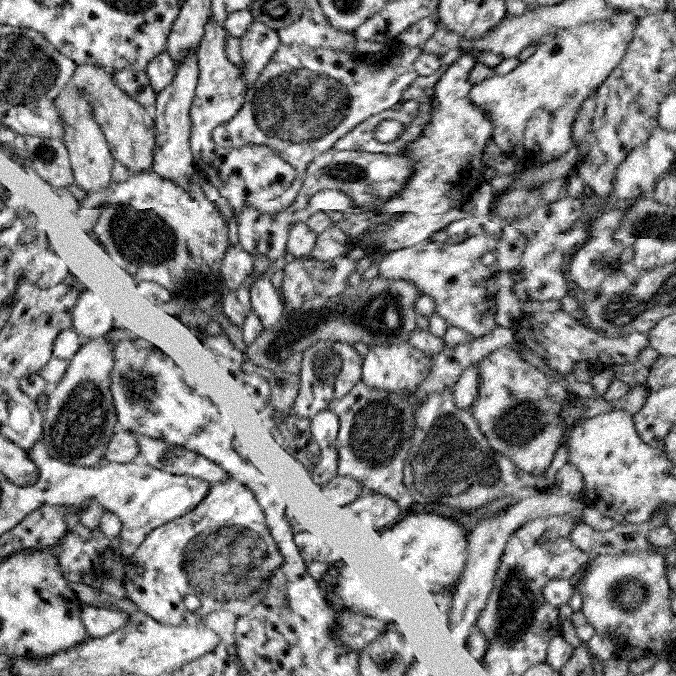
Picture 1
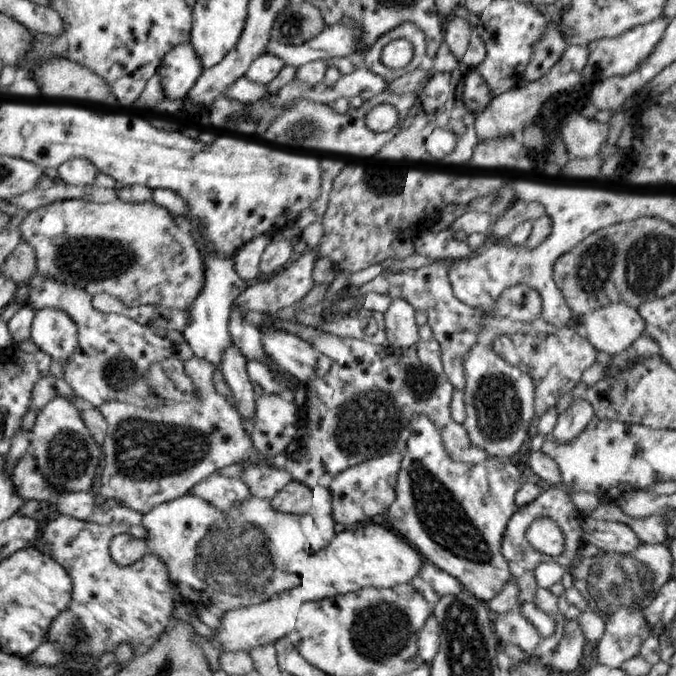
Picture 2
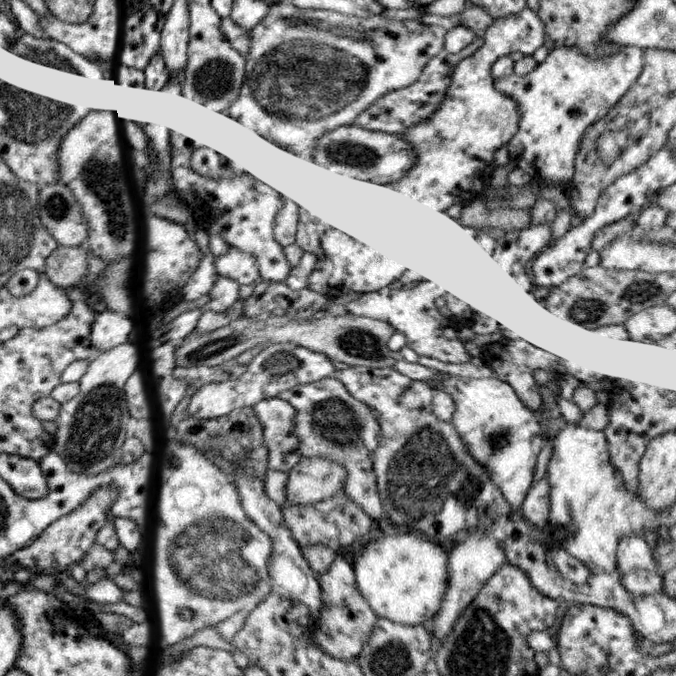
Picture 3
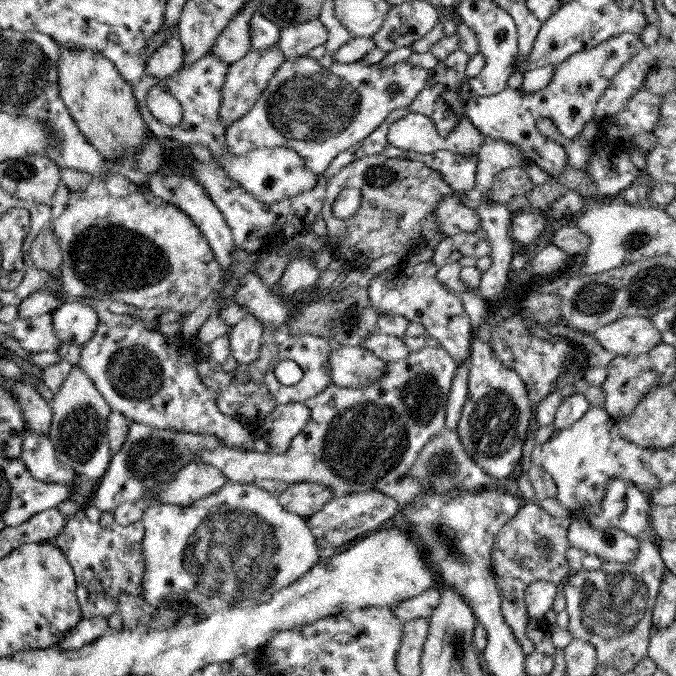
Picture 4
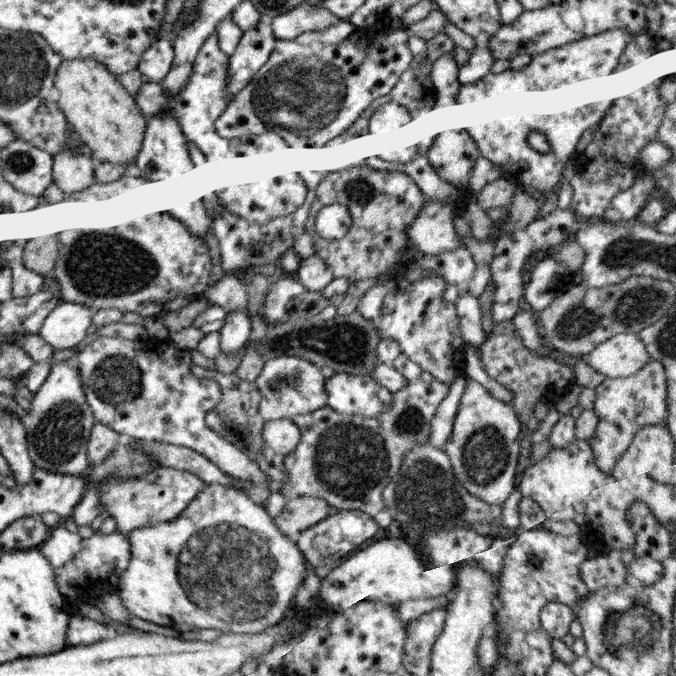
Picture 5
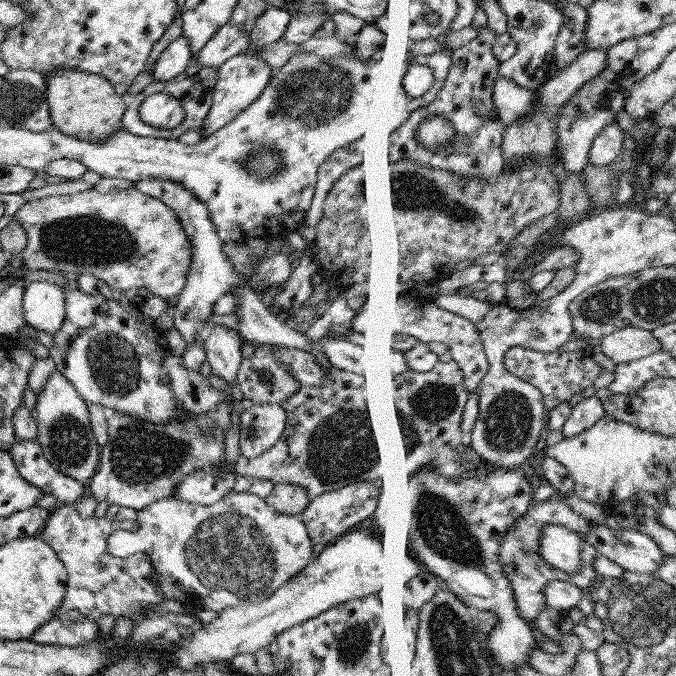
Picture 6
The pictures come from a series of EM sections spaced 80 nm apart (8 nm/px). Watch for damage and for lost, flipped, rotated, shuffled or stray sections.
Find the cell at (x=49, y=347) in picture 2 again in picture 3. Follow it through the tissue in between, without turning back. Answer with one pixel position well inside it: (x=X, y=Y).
(x=109, y=330)

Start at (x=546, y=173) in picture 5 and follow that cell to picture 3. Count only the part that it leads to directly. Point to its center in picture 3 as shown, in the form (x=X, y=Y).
(x=555, y=103)

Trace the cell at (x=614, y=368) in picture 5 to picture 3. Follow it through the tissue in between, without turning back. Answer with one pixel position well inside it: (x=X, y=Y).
(x=659, y=320)

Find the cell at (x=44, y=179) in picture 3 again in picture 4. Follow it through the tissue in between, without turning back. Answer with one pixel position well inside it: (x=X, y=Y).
(x=17, y=73)

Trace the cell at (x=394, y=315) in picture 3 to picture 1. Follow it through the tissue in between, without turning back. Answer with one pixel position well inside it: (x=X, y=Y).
(x=448, y=272)

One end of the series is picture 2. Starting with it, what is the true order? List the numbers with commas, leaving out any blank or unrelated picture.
2, 6, 4, 5, 1, 3

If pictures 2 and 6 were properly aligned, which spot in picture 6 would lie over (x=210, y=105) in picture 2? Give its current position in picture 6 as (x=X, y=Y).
(x=210, y=74)

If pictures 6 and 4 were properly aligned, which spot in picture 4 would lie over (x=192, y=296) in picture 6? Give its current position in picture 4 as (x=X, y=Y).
(x=215, y=309)

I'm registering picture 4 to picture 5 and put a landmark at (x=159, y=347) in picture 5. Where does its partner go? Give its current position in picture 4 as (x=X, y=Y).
(x=177, y=341)

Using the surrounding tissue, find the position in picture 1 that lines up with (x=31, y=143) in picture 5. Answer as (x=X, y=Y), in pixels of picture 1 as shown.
(x=44, y=137)

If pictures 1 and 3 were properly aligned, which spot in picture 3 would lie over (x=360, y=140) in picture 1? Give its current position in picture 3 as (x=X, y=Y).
(x=377, y=121)

